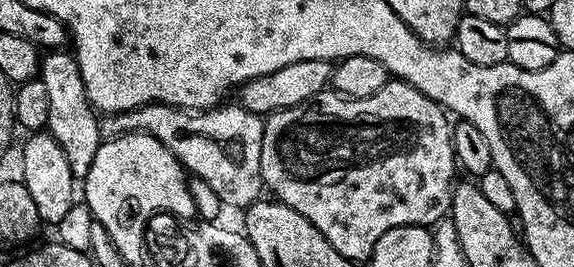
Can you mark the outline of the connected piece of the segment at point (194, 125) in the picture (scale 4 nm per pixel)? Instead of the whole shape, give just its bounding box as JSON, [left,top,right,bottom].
[101,103,266,210]

